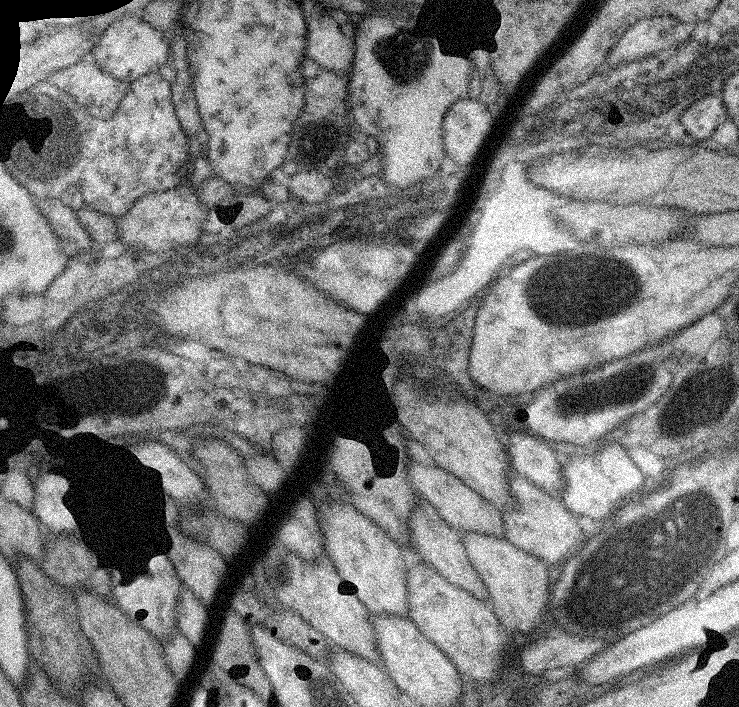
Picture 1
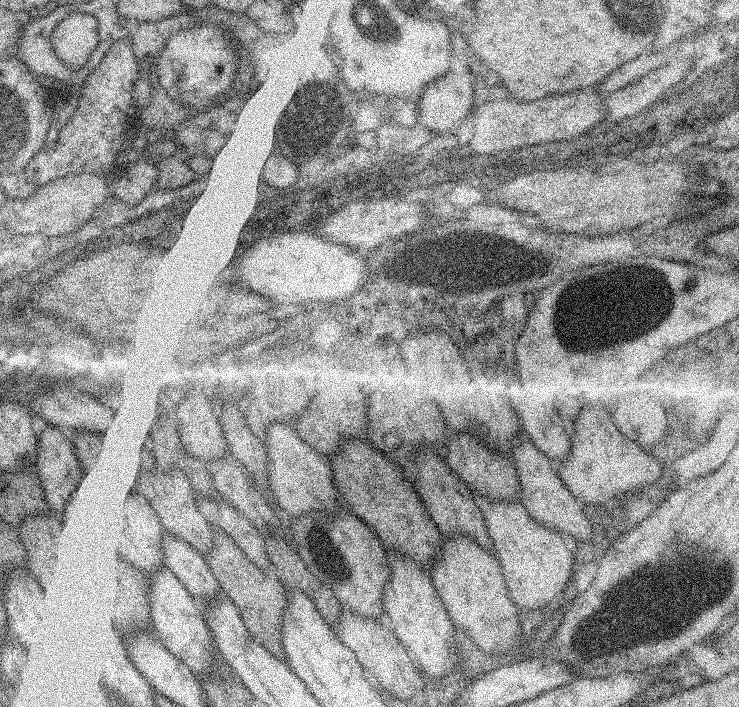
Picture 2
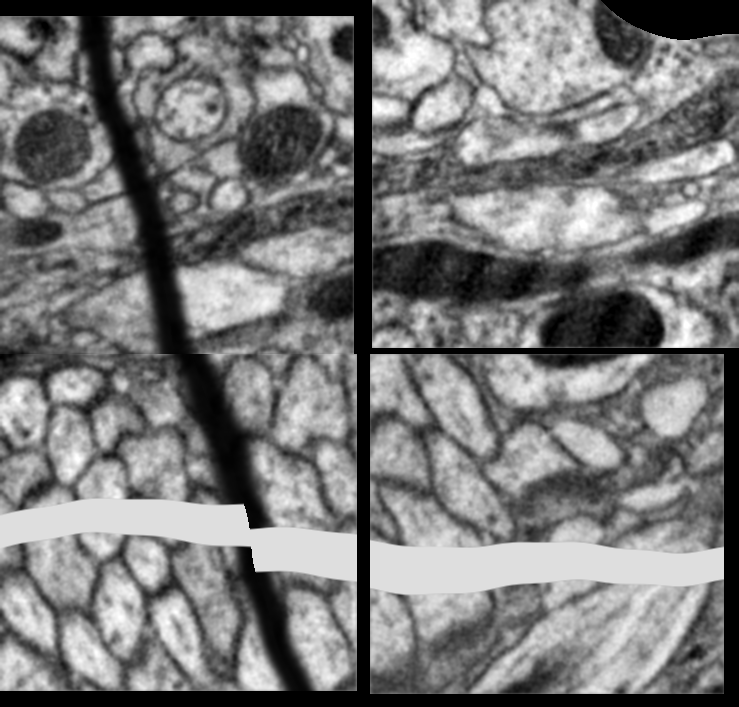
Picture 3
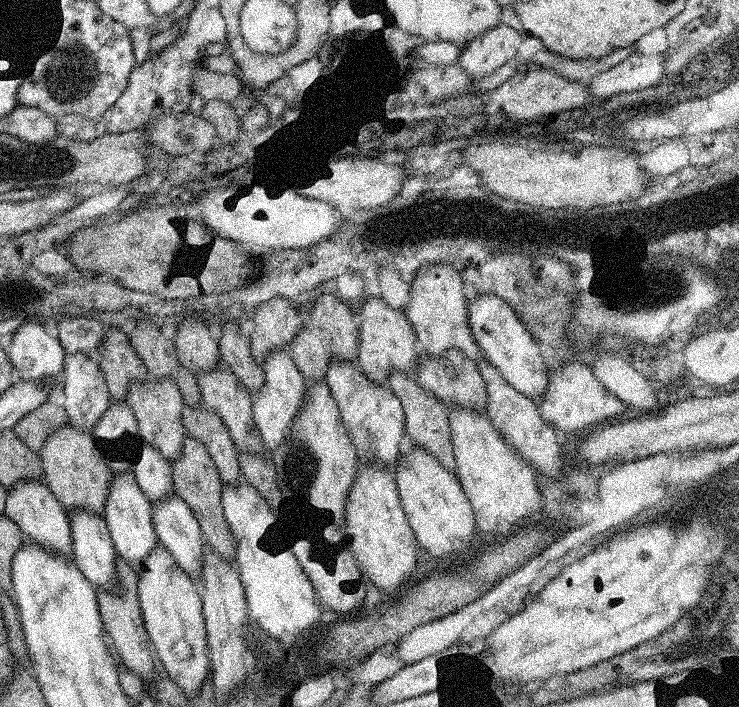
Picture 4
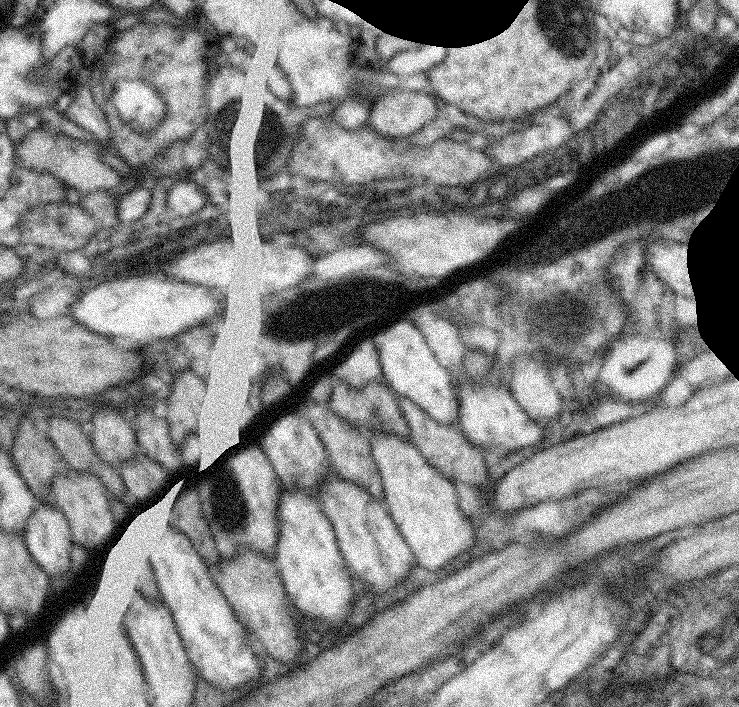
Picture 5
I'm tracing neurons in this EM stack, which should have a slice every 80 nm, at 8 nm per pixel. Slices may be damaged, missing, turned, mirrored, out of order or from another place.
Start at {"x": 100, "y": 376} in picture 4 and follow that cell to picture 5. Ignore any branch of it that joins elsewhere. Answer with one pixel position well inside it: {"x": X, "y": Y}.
{"x": 16, "y": 500}

